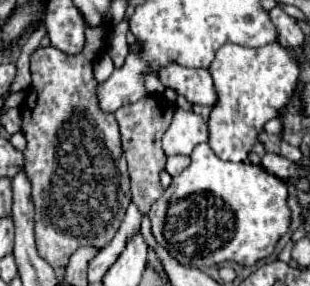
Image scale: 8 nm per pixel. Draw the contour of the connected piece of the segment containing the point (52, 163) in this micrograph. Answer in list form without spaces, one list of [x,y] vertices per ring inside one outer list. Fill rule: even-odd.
[[[102,22],[96,28],[86,26],[86,44],[82,52],[74,56],[68,56],[52,46],[38,46],[30,56],[32,84],[20,108],[22,134],[28,140],[28,146],[24,150],[24,170],[32,184],[32,200],[36,208],[36,248],[52,268],[66,266],[68,258],[72,256],[72,252],[76,252],[76,248],[106,248],[118,232],[130,204],[130,176],[122,152],[120,128],[112,112],[100,112],[100,104],[96,100],[98,82],[94,78],[94,60],[86,60],[86,54],[106,52],[108,40],[108,24]]]

